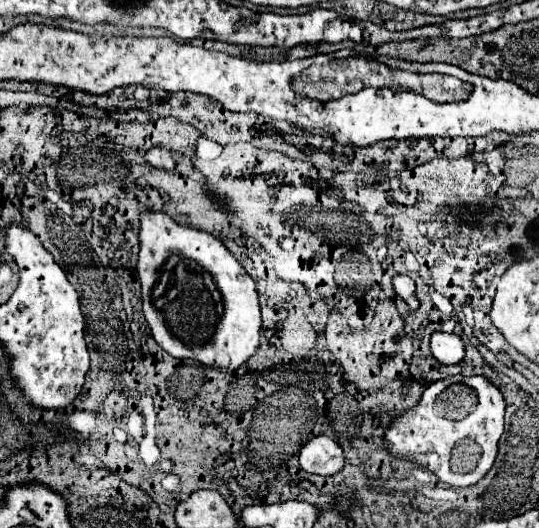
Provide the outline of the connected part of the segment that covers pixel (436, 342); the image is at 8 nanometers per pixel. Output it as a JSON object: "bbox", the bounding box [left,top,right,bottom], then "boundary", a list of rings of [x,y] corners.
{"bbox":[431,332,465,364],"boundary":[[[433,332],[431,334],[431,354],[441,364],[459,364],[465,356],[465,344],[455,332]]]}

